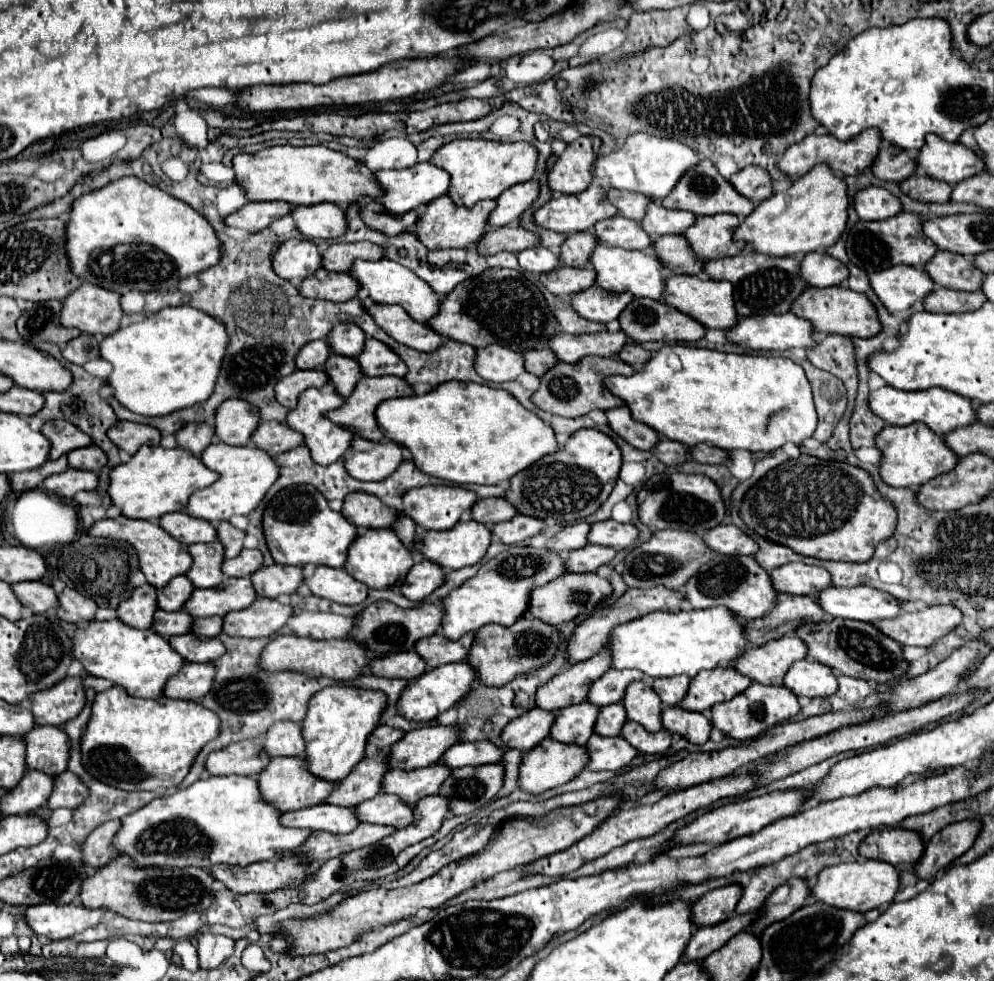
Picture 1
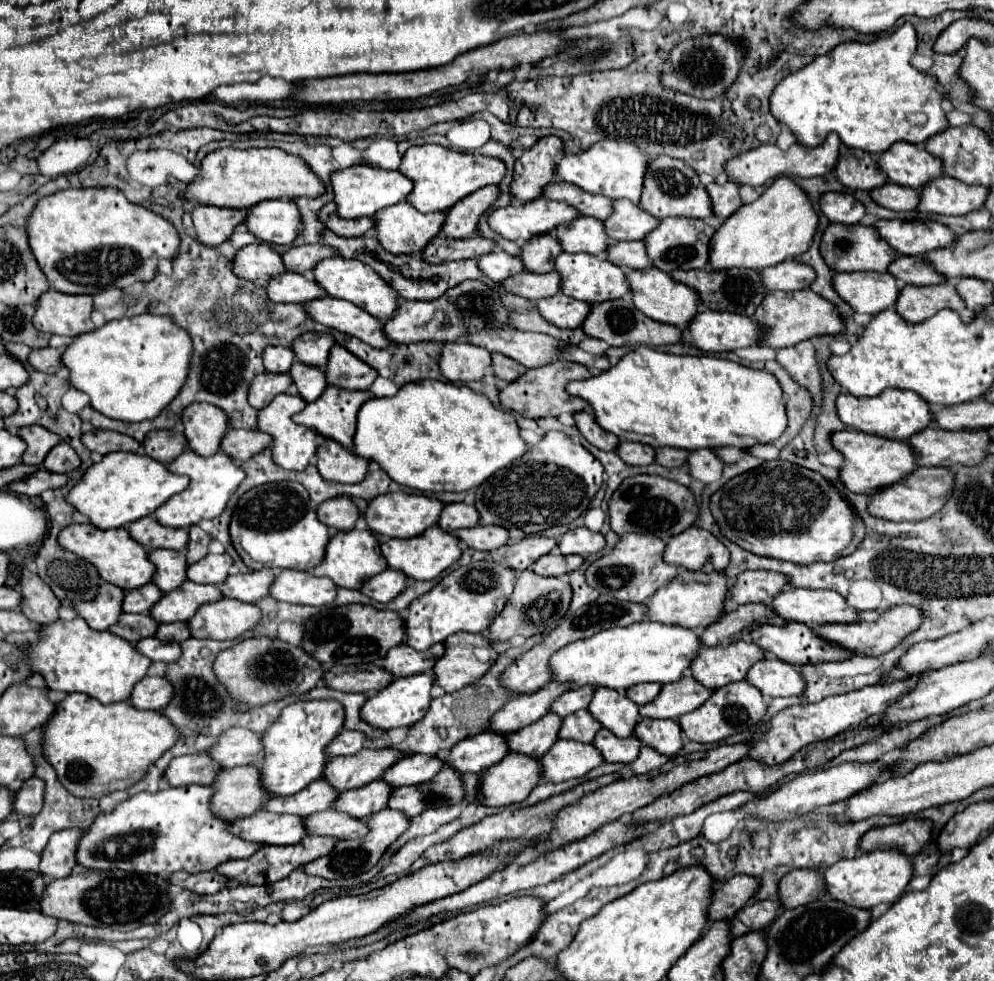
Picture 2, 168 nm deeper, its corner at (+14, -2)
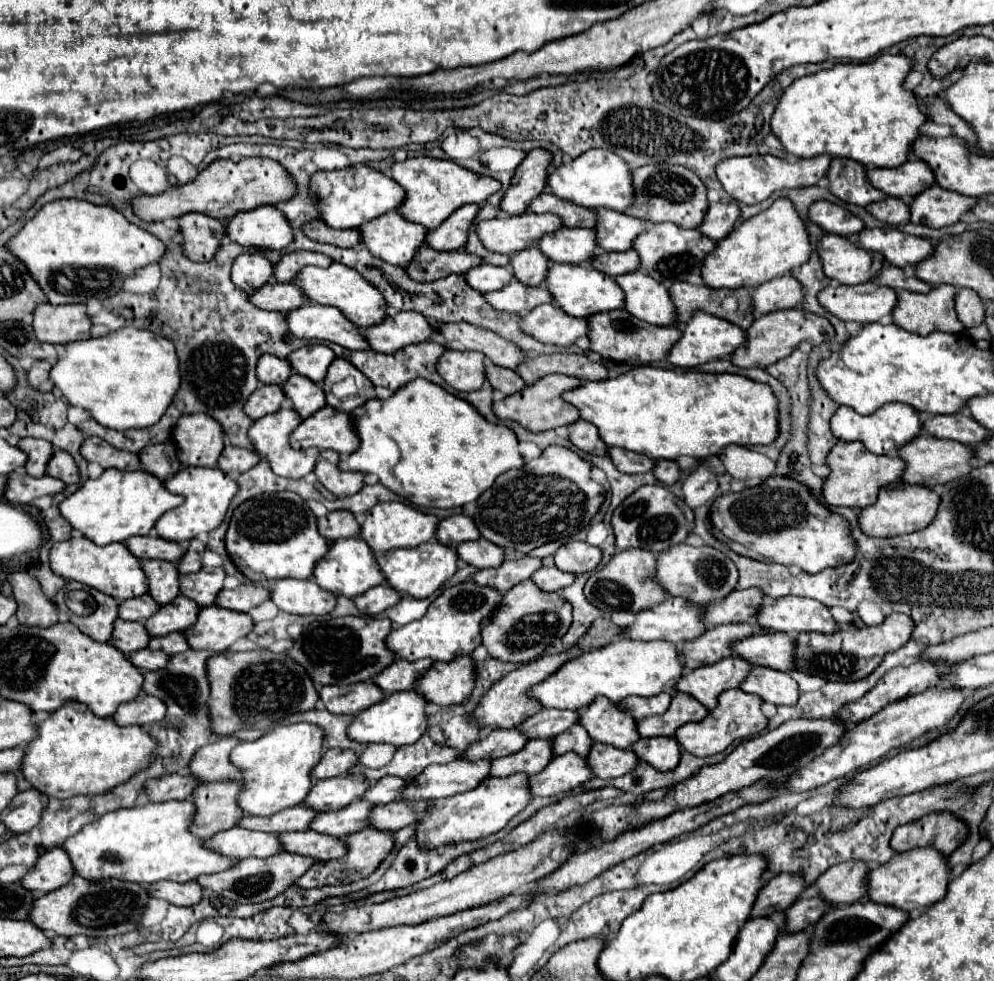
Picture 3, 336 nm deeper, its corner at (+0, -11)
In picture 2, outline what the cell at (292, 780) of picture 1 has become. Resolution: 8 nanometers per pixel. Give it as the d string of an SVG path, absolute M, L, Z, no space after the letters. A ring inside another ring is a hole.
M224 768L216 778L212 812L224 820L238 820L262 810L272 798L274 796L268 796L268 792L260 788L260 768Z

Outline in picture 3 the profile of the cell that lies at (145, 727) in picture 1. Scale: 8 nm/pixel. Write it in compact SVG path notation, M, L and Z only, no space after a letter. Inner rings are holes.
M78 701L62 705L38 723L36 729L38 735L24 747L20 769L24 779L46 797L68 799L74 795L106 793L146 769L156 751L154 737L142 727L118 727L110 717L94 717L94 713Z

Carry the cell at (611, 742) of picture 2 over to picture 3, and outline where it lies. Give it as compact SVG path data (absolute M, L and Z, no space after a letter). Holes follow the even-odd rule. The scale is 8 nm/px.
M594 743L590 747L586 761L590 763L594 777L598 779L622 777L638 765L638 759L634 753L630 753L630 749L614 749L612 745L602 743Z

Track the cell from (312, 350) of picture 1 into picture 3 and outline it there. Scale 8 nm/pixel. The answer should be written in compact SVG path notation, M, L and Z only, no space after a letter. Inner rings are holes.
M262 355L258 359L256 373L258 373L258 381L264 385L272 385L272 383L284 385L292 373L292 367L286 359L278 359L274 355Z

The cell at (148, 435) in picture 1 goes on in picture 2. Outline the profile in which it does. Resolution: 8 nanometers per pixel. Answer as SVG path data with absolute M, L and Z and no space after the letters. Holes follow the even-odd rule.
M112 430L86 432L82 436L82 442L92 452L100 452L100 454L110 454L110 452L118 452L118 450L138 452L138 448L140 448L140 442L132 440L132 436L124 436L124 434L118 434Z

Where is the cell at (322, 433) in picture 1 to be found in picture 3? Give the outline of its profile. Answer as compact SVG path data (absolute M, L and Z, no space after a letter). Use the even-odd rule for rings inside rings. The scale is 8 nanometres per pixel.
M280 409L276 413L270 413L266 417L260 417L254 421L254 425L248 429L248 439L252 443L252 447L256 449L256 453L260 457L264 457L270 463L270 469L286 479L300 479L306 473L310 473L314 469L314 463L320 457L318 449L304 449L304 451L296 451L290 447L288 437L294 431L294 427L300 423L302 419L298 417L298 413L294 413L294 409Z

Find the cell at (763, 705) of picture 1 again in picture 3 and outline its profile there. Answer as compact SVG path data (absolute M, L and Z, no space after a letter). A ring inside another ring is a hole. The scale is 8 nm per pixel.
M728 689L722 695L718 695L718 705L698 723L686 723L676 733L674 739L680 743L682 749L696 757L710 757L716 753L722 753L730 743L752 739L754 735L762 733L768 725L768 719L760 711L760 697L754 697L750 693L742 693L742 689Z

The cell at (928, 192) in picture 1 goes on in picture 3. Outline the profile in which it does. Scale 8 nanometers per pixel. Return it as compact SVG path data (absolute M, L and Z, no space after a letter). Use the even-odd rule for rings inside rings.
M886 197L884 201L870 203L870 205L866 205L866 211L874 219L878 219L882 223L888 223L888 225L894 225L894 227L906 225L910 221L910 209L898 197Z

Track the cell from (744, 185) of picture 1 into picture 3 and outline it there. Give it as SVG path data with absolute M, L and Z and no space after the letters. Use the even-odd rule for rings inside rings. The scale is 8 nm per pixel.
M712 203L706 211L702 225L698 225L698 231L704 237L710 237L712 241L720 241L734 229L738 217L740 211L736 203Z

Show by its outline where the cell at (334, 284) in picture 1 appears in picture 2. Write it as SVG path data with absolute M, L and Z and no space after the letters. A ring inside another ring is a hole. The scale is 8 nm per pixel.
M284 272L272 278L266 286L266 292L272 302L284 302L284 304L304 304L308 300L326 296L320 284L296 272Z

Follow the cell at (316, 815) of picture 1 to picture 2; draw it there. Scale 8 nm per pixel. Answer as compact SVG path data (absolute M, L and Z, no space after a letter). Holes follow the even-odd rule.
M260 810L244 820L234 820L230 828L236 836L266 844L298 844L308 832L300 824L300 816L276 816Z

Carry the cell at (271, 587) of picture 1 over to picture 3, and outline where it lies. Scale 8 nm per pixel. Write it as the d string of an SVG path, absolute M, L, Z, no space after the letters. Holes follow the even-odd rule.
M248 583L248 585L238 585L232 591L222 589L218 593L218 597L216 597L214 603L218 607L224 607L224 609L232 609L232 611L246 613L246 611L250 611L248 607L256 607L262 601L266 601L268 597L270 597L270 593L264 587L254 585L254 583Z

